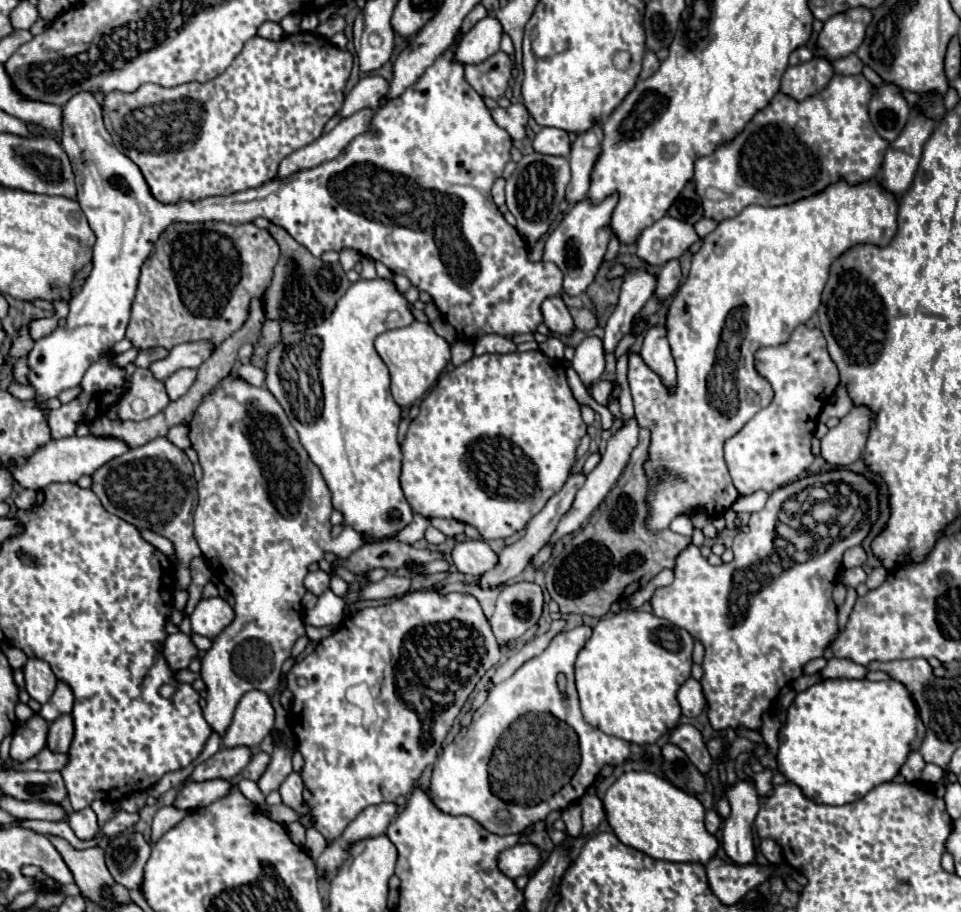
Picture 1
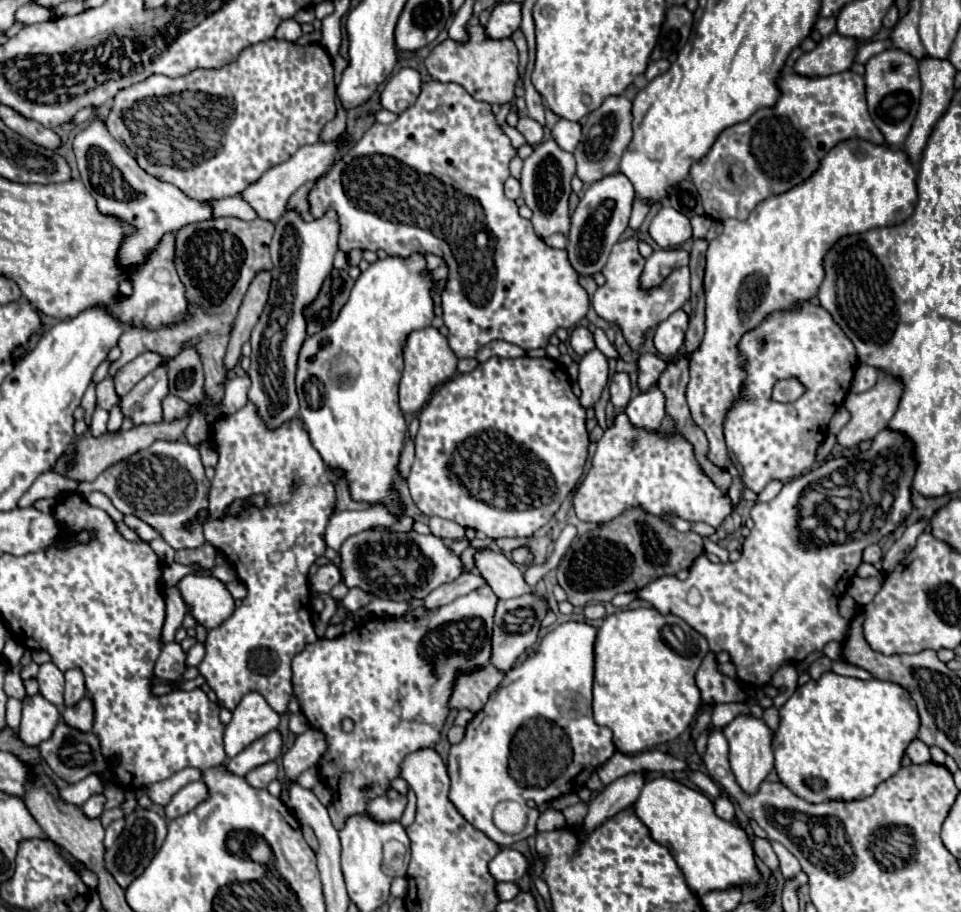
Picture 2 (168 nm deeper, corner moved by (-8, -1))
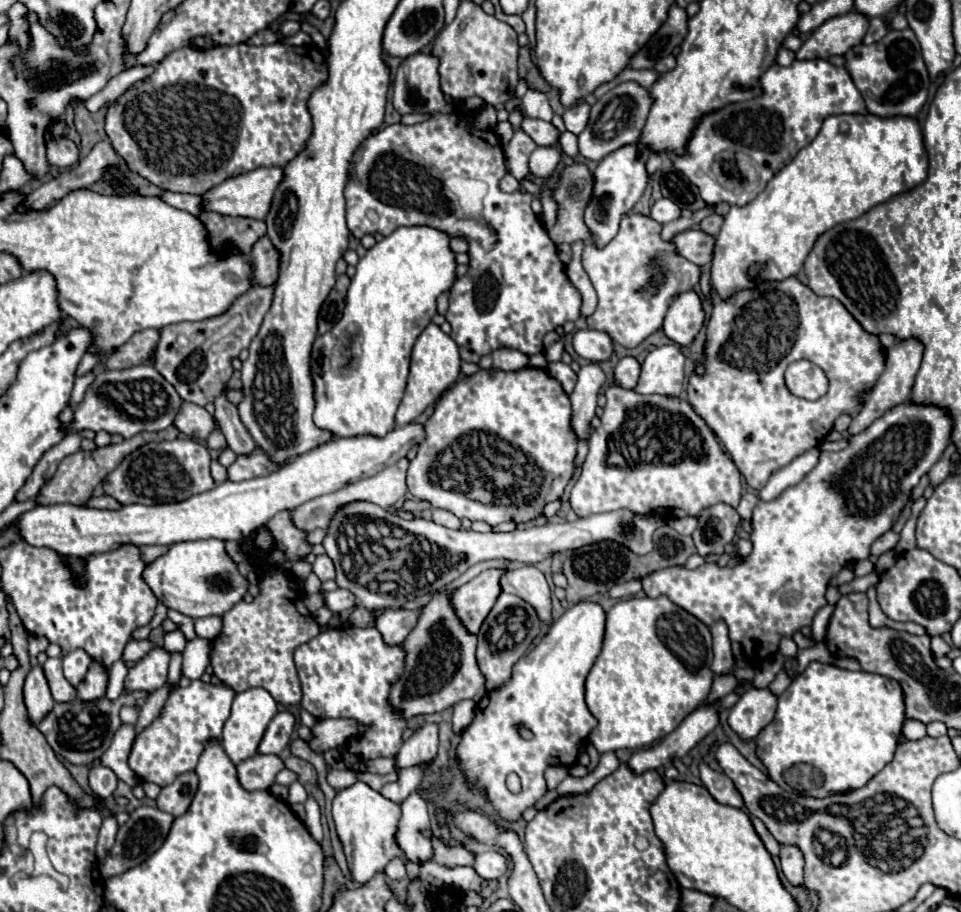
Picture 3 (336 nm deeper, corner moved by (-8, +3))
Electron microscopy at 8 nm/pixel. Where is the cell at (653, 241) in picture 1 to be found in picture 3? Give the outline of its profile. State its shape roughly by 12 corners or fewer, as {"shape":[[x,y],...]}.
{"shape":[[660,198],[654,202],[650,216],[658,224],[680,218],[680,208]]}

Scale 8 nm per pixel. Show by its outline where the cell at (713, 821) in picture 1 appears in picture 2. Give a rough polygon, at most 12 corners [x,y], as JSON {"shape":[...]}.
{"shape":[[720,788],[714,800],[716,814],[724,820],[734,820],[734,804]]}

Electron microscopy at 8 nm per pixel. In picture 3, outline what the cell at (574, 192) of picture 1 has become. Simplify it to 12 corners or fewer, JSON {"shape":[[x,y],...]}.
{"shape":[[636,82],[608,90],[578,136],[600,162],[636,144],[652,98]]}

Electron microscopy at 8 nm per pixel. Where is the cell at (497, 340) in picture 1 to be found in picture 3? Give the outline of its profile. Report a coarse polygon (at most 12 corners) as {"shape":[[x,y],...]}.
{"shape":[[498,348],[478,365],[487,370],[520,370],[528,356],[514,348]]}

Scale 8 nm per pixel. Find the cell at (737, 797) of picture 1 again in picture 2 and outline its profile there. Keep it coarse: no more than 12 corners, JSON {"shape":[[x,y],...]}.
{"shape":[[740,714],[724,726],[730,766],[754,794],[774,768],[772,730]]}

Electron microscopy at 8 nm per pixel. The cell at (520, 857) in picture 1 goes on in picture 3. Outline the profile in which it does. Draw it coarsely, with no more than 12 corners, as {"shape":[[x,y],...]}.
{"shape":[[496,850],[476,856],[474,870],[486,880],[508,872],[508,858]]}

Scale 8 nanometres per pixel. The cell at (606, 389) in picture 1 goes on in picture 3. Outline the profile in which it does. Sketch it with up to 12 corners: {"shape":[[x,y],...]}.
{"shape":[[622,358],[614,382],[632,390],[640,376],[636,358]]}

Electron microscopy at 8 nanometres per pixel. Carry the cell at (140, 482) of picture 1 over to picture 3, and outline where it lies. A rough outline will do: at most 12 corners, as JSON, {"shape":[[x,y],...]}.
{"shape":[[192,438],[152,442],[102,482],[120,504],[172,504],[214,488]]}

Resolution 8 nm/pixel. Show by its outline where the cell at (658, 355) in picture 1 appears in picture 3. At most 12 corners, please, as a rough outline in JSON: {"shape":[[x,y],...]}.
{"shape":[[680,294],[664,318],[664,334],[690,346],[702,328],[702,300]]}

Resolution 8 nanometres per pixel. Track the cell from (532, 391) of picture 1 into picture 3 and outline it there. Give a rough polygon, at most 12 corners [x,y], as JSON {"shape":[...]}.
{"shape":[[544,368],[460,378],[424,424],[410,494],[532,522],[576,474]]}

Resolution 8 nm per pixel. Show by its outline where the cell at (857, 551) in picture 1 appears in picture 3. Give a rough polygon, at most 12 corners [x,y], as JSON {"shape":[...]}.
{"shape":[[886,532],[872,544],[872,556],[892,550],[898,542],[896,532]]}

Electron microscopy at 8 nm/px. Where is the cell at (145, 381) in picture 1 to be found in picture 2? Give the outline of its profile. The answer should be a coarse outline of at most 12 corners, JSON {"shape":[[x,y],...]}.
{"shape":[[172,396],[164,398],[164,420],[186,418],[190,404]]}

